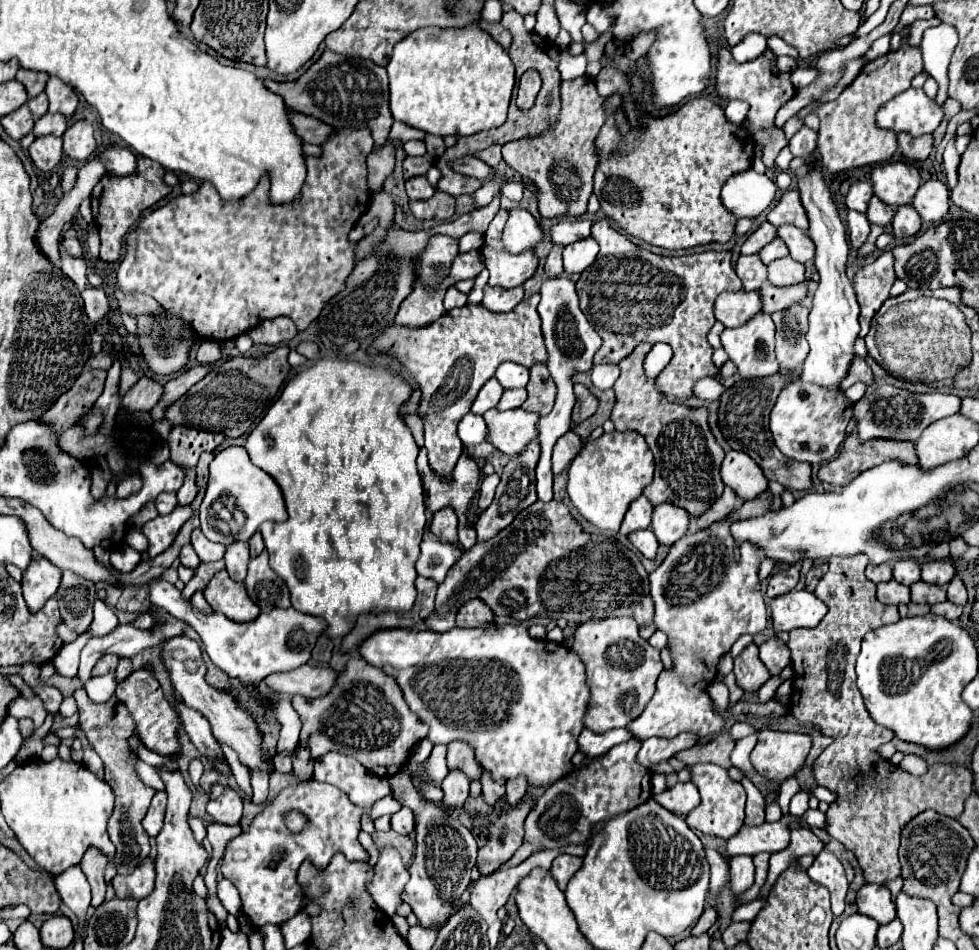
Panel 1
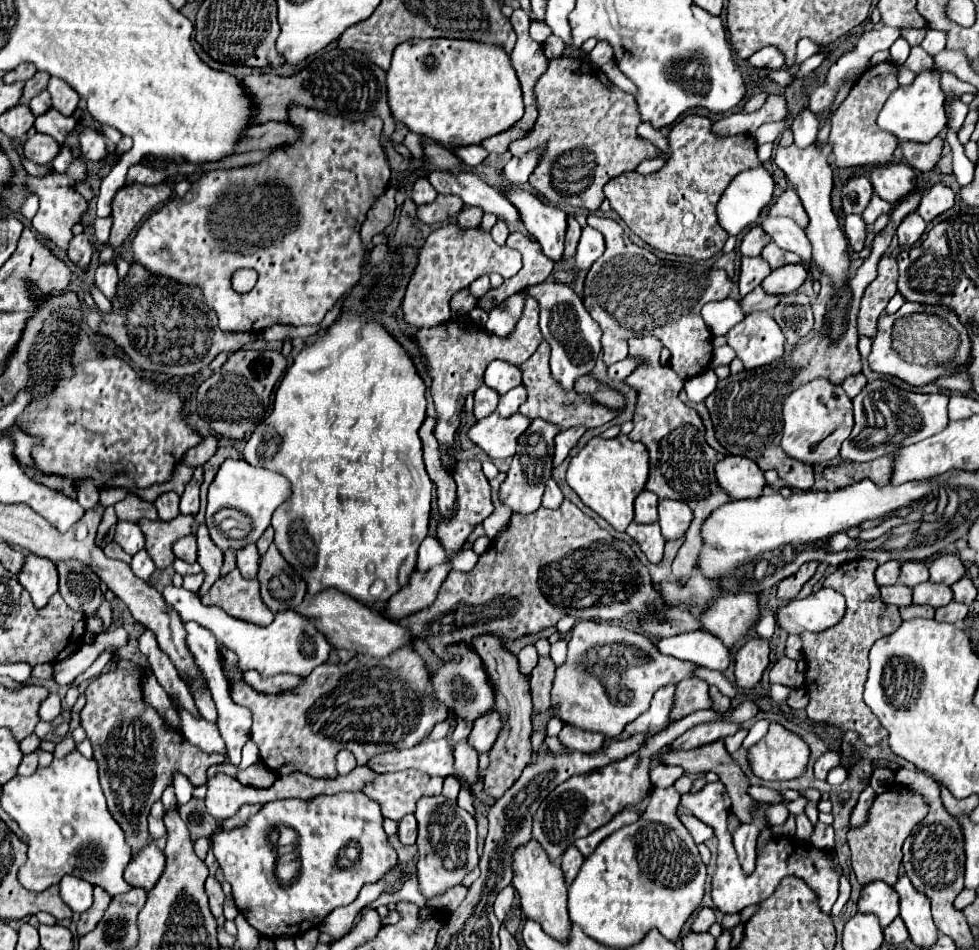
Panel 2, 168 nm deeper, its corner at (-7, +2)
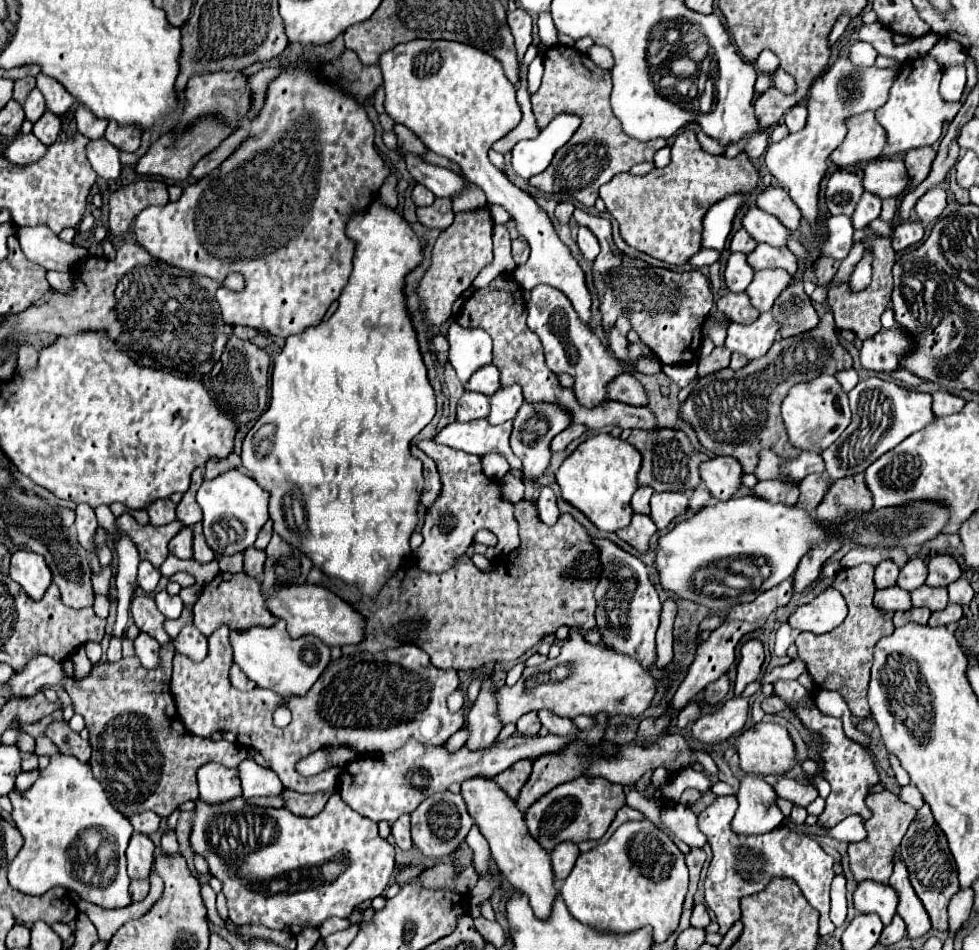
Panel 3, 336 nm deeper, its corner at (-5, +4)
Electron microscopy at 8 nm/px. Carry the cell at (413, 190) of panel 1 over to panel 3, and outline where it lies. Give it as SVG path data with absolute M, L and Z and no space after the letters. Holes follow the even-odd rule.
M415 185L411 191L411 199L417 207L425 207L425 205L431 205L435 201L435 195L431 191L427 191L423 185Z

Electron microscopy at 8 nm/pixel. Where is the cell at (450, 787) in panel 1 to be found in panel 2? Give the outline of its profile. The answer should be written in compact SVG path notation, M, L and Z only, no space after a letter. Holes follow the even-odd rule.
M461 741L453 749L453 757L455 757L457 775L463 777L469 785L473 785L477 781L477 753L473 753L473 749L469 749L469 745Z

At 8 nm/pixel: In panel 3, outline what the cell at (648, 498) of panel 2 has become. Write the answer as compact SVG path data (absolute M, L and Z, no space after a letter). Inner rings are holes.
M639 487L633 497L631 497L631 507L635 513L643 513L643 515L649 515L649 499L653 495L653 489L651 487Z

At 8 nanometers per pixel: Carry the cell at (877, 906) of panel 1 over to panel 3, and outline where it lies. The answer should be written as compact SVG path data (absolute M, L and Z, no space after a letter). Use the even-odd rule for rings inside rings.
M863 881L853 893L853 905L859 913L877 913L883 925L889 925L897 909L897 893L889 885Z

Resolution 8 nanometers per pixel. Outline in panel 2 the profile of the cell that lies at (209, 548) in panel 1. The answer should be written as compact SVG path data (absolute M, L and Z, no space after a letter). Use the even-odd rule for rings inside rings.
M199 525L199 531L197 531L197 547L199 547L197 563L205 571L205 581L203 581L203 585L199 589L199 595L203 597L209 591L209 587L215 583L215 579L219 577L219 569L223 565L223 551L211 541L209 531L207 531L207 525Z

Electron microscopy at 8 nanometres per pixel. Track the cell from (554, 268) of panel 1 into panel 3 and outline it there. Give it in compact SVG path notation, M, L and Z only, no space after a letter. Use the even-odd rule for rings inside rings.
M567 201L567 203L559 203L557 205L557 209L555 209L555 217L561 221L561 223L569 223L569 219L571 219L571 215L573 215L573 203L571 201Z

